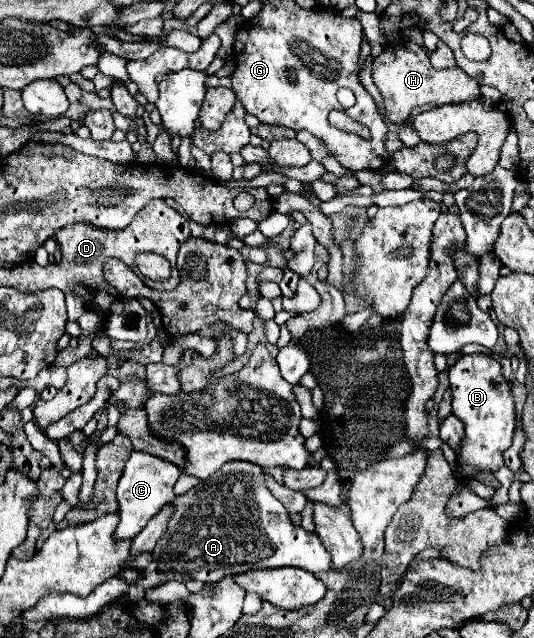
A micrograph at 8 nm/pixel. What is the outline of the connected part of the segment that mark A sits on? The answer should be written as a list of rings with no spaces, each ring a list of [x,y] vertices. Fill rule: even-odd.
[[[230,461],[224,463],[216,473],[212,473],[206,481],[200,481],[194,489],[188,493],[176,497],[172,501],[172,515],[166,525],[164,535],[158,539],[156,549],[152,553],[152,563],[140,571],[140,577],[132,583],[112,577],[106,583],[98,585],[96,591],[88,597],[78,597],[72,593],[64,595],[46,595],[36,603],[36,607],[30,607],[22,613],[26,621],[56,621],[56,619],[88,619],[92,615],[98,615],[108,603],[116,603],[122,597],[128,597],[130,603],[138,603],[148,589],[154,589],[166,581],[188,581],[196,579],[202,583],[216,583],[226,575],[236,575],[236,573],[246,573],[252,569],[278,569],[278,567],[298,567],[310,573],[326,571],[332,567],[330,555],[320,543],[320,539],[314,533],[304,531],[302,527],[296,527],[290,523],[290,517],[284,509],[284,505],[270,493],[264,481],[264,473],[258,465],[248,463],[248,461]]]

